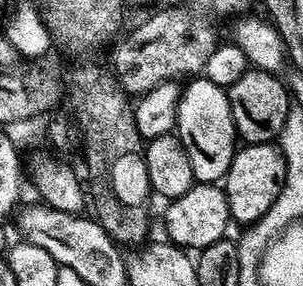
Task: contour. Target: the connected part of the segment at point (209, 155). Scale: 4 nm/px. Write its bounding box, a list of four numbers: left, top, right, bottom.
[175,76,237,184]

